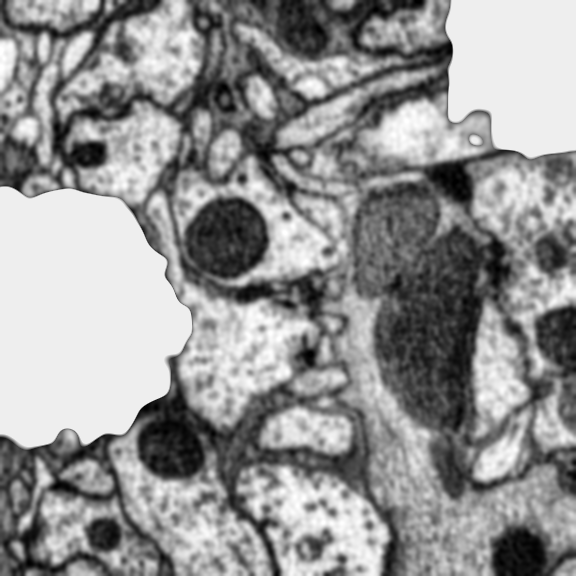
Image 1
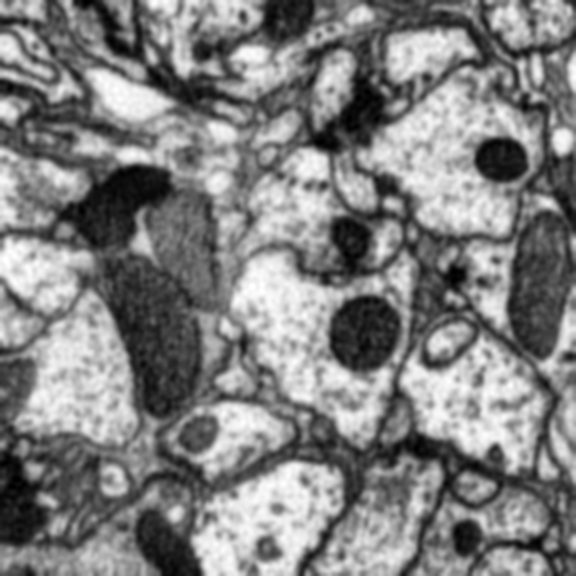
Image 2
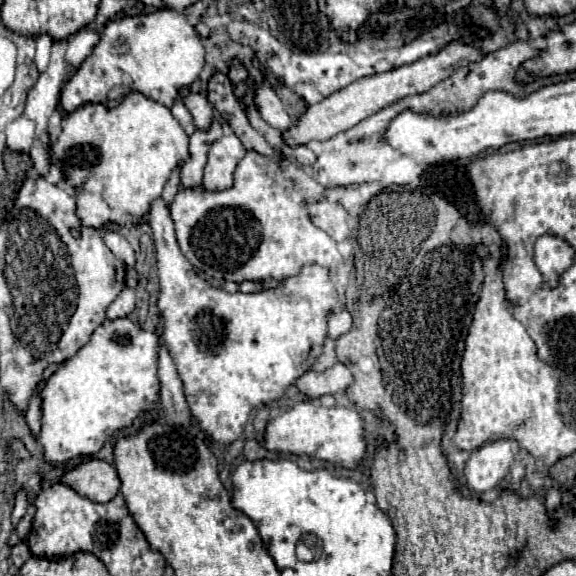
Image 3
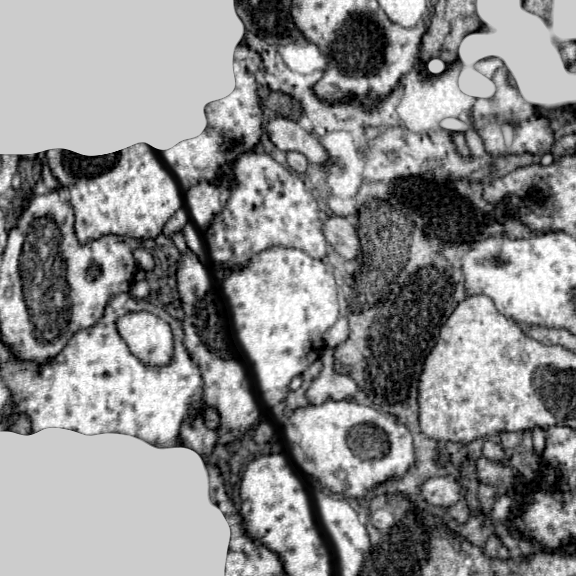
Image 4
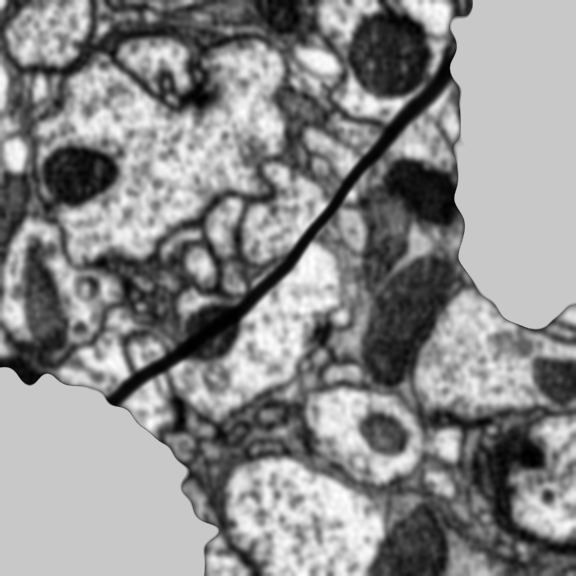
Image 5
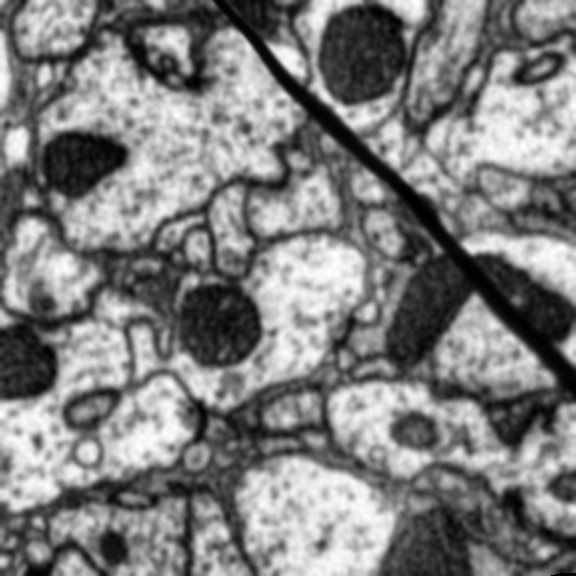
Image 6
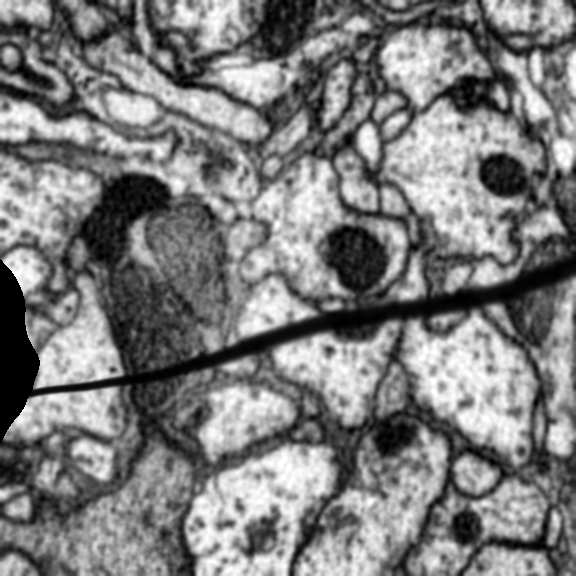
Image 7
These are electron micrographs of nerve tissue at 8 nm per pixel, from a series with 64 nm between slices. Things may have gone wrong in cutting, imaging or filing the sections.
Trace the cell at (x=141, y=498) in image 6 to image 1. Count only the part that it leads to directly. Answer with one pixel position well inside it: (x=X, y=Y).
(x=86, y=475)

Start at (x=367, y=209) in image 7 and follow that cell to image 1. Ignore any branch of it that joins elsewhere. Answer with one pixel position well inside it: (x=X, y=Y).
(x=227, y=148)

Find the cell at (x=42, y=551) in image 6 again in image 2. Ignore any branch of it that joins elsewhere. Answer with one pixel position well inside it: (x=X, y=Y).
(x=550, y=544)

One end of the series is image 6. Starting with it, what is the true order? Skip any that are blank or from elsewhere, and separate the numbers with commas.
6, 5, 4, 2, 7, 3, 1

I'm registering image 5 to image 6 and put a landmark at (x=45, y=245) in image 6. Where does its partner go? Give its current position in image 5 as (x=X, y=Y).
(x=45, y=260)

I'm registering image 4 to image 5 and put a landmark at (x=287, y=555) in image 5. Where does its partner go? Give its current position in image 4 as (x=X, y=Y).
(x=308, y=549)

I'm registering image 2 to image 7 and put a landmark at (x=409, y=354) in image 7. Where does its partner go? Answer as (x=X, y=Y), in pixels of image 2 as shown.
(x=415, y=377)

